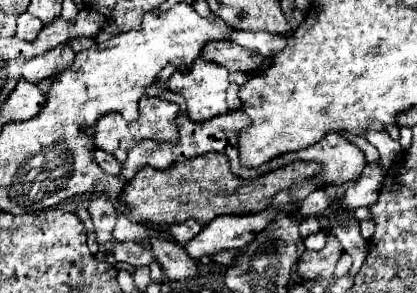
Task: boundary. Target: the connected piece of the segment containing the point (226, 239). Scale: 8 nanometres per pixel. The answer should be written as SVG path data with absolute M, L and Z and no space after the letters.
M264 209L240 217L216 217L216 221L204 227L200 237L190 241L184 249L192 259L214 255L224 249L242 249L256 239L256 233L262 233L270 221L274 221L276 213L276 209Z

